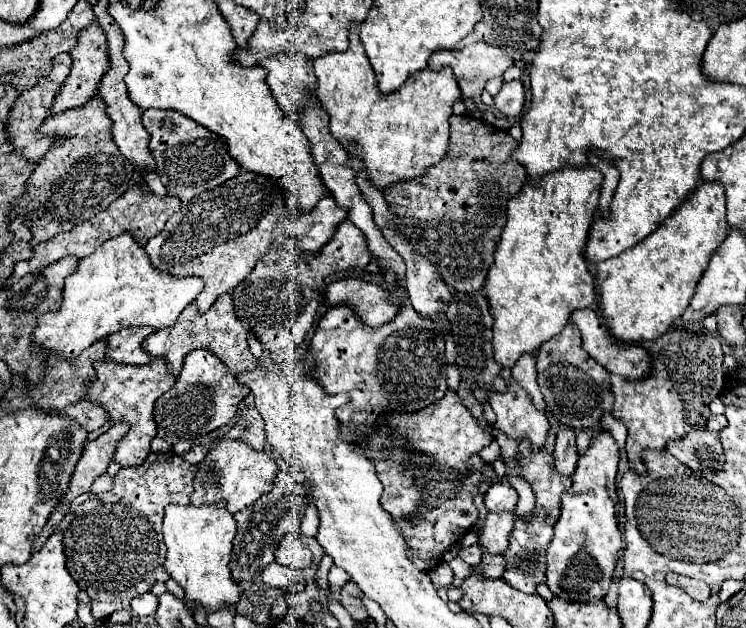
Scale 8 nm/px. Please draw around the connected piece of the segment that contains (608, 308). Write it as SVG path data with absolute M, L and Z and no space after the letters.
M700 180L696 188L692 190L692 194L652 234L648 234L642 242L624 250L622 254L600 262L596 266L598 268L596 284L600 286L598 290L602 294L602 316L610 332L618 338L618 342L640 344L642 340L654 340L662 336L672 326L672 322L680 318L682 312L688 308L694 288L700 282L710 262L710 256L724 242L728 232L730 230L728 230L728 220L726 220L724 188L720 188L720 182Z

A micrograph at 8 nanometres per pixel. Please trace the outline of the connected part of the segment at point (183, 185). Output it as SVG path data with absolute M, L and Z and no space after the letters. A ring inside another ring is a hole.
M149 108L143 111L141 119L150 134L148 148L152 152L152 158L156 160L156 172L170 196L178 196L182 202L188 202L200 192L212 190L240 172L240 166L232 162L228 148L224 146L224 138L212 134L210 130L204 130L204 126L192 122L192 118L184 118L184 114L176 114L176 110ZM162 118L174 120L176 124L174 134L162 134Z

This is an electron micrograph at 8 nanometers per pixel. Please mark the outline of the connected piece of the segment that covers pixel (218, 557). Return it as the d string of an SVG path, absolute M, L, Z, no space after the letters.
M224 502L216 506L180 506L168 504L164 516L164 544L168 548L164 568L184 588L188 602L200 602L208 612L224 604L236 604L240 590L230 578L230 552L236 534L236 520L228 514Z

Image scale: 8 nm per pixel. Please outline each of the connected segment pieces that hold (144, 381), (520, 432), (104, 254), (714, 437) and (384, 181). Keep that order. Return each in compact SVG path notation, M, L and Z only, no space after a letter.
M152 358L150 364L144 366L128 366L112 360L94 362L96 380L88 386L88 400L102 404L110 420L124 420L130 424L128 434L118 442L118 450L114 462L122 466L138 466L150 454L150 442L156 436L156 422L154 422L154 402L174 386L174 374L168 370L168 362L164 358Z
M510 378L506 392L488 394L488 402L496 412L496 428L514 440L528 438L532 442L532 450L544 446L550 428L548 416L536 410L532 398L528 398L528 392L514 378Z
M120 234L104 242L94 254L80 260L78 270L66 278L60 310L48 312L38 320L32 340L34 344L38 344L48 352L60 352L62 358L72 358L78 356L96 340L102 340L126 326L150 326L154 330L162 330L176 324L180 312L186 308L186 304L196 300L202 286L204 286L202 278L196 276L176 278L172 274L164 274L162 270L154 270L144 246L140 246L136 238L132 238L132 234Z
M706 428L692 430L680 442L668 442L666 452L676 456L682 464L692 470L720 470L724 466L724 452L718 438L718 432Z
M352 26L352 42L346 52L336 52L336 54L324 54L314 60L314 72L316 72L316 96L322 102L322 106L328 110L330 116L330 132L340 144L352 144L360 148L360 156L366 162L366 170L370 174L370 180L378 188L388 188L394 182L400 180L412 180L420 178L426 168L436 164L448 150L448 128L450 122L448 118L452 116L452 104L462 98L458 82L444 66L444 70L420 70L412 74L398 90L384 94L378 90L374 70L368 62L368 56L364 52L364 46L360 42L360 26Z

